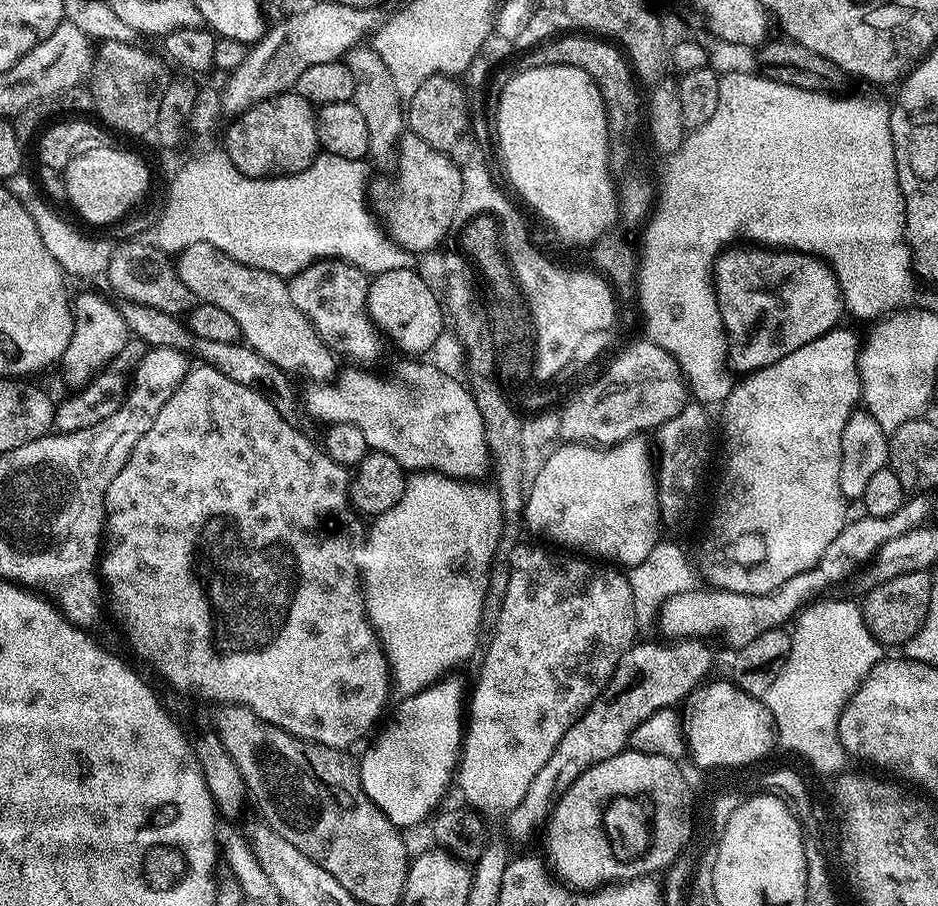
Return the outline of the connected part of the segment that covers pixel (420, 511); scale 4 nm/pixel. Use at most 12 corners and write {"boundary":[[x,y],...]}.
{"boundary":[[404,481],[356,554],[391,683],[480,644],[499,499]]}

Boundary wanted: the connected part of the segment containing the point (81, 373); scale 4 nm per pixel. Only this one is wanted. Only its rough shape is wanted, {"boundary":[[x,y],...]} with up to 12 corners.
{"boundary":[[96,292],[71,301],[64,380],[83,386],[130,341],[119,307]]}

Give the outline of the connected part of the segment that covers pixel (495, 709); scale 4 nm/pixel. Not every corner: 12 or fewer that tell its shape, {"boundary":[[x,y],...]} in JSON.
{"boundary":[[514,547],[455,783],[507,817],[637,639],[627,575]]}

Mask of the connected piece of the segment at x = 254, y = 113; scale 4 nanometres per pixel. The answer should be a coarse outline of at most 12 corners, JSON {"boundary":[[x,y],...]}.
{"boundary":[[296,91],[239,113],[226,151],[244,176],[306,170],[317,109]]}

